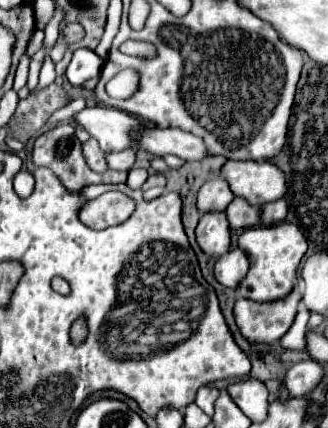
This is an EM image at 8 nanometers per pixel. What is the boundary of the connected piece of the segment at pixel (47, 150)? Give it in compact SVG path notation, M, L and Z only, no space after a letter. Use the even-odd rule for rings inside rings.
M58 124L56 128L40 134L34 142L34 150L32 150L32 160L36 166L46 166L50 168L58 180L64 184L66 190L70 192L78 192L84 186L90 184L118 184L118 182L126 182L126 172L118 172L118 170L106 170L104 174L96 174L86 166L86 160L82 158L82 146L80 140L74 136L74 126L70 124Z

